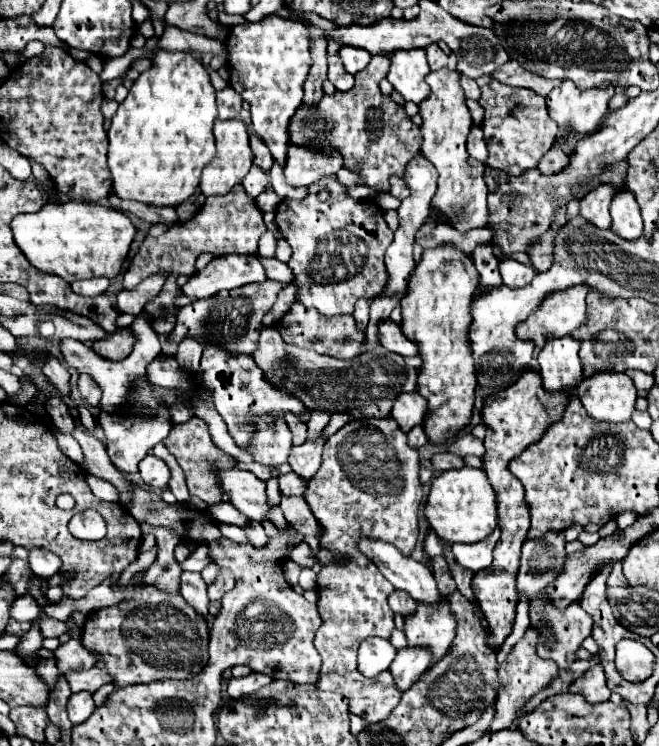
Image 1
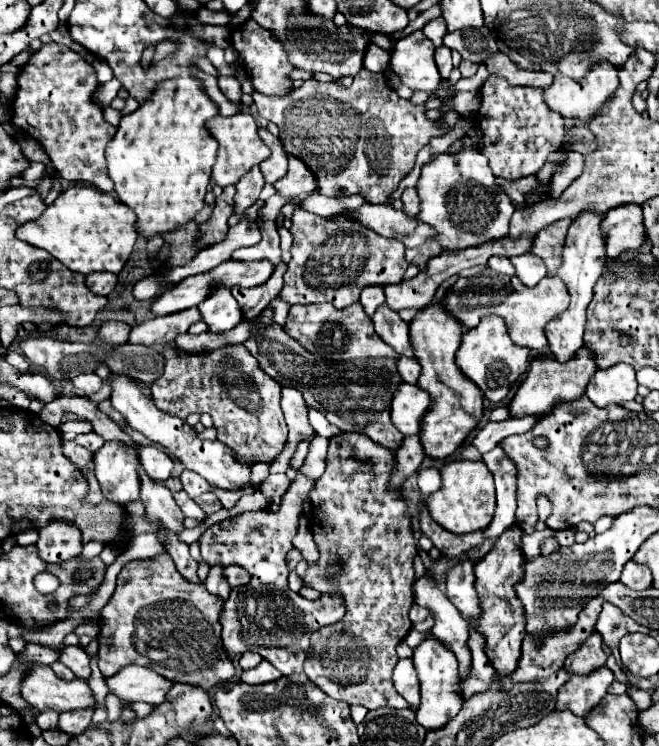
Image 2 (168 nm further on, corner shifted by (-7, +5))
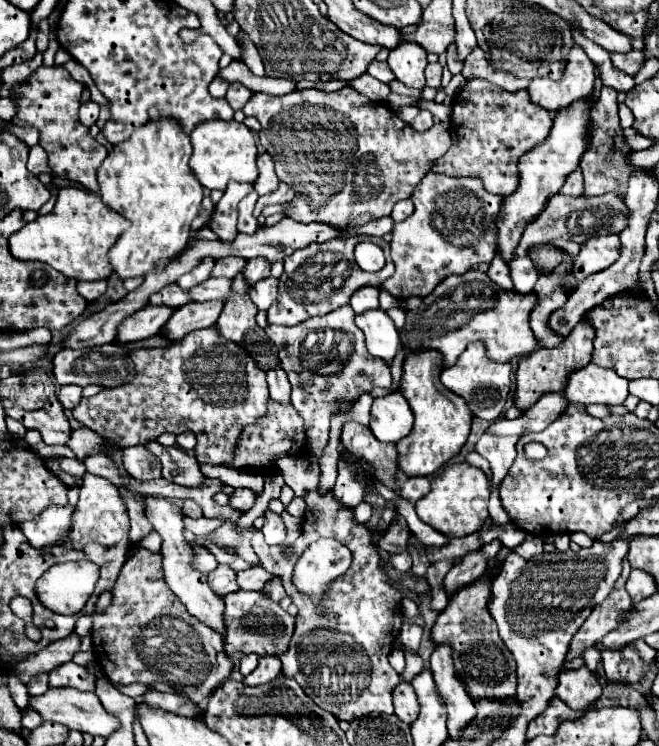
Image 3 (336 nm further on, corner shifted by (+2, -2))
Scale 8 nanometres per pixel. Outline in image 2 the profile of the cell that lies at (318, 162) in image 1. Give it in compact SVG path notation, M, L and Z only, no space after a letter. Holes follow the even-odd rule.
M289 156L289 170L275 182L275 188L285 198L305 198L317 188L317 178L305 164L301 164L301 160Z

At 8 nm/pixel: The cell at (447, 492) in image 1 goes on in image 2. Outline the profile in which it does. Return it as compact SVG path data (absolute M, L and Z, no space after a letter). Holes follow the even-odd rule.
M451 460L441 468L443 486L425 498L431 518L453 534L469 534L485 530L495 512L495 486L493 476L485 462L473 460Z

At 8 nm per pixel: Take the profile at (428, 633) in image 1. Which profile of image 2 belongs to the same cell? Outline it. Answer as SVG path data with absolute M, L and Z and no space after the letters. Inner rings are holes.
M427 634L423 642L413 650L413 662L421 680L421 704L417 708L417 722L427 730L441 728L453 716L457 716L463 704L459 696L457 658L453 656L453 652L449 652L449 648L445 648L445 644L441 644L441 640L437 640L433 634Z

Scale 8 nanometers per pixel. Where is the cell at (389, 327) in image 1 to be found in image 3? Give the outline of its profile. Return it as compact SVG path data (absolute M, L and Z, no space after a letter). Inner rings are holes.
M370 309L356 315L356 327L364 331L370 355L380 357L390 365L400 347L400 337L398 329L394 327L394 321L386 315L386 311Z

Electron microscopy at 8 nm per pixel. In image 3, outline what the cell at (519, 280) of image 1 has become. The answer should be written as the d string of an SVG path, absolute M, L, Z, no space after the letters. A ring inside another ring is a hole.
M514 257L510 263L510 275L512 275L516 291L532 293L532 287L538 279L538 271L528 257Z

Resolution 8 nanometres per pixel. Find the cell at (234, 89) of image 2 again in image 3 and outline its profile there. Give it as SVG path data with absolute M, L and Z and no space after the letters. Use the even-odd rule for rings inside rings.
M214 77L214 81L210 83L210 95L212 97L224 97L228 91L228 81L224 81L222 77Z

